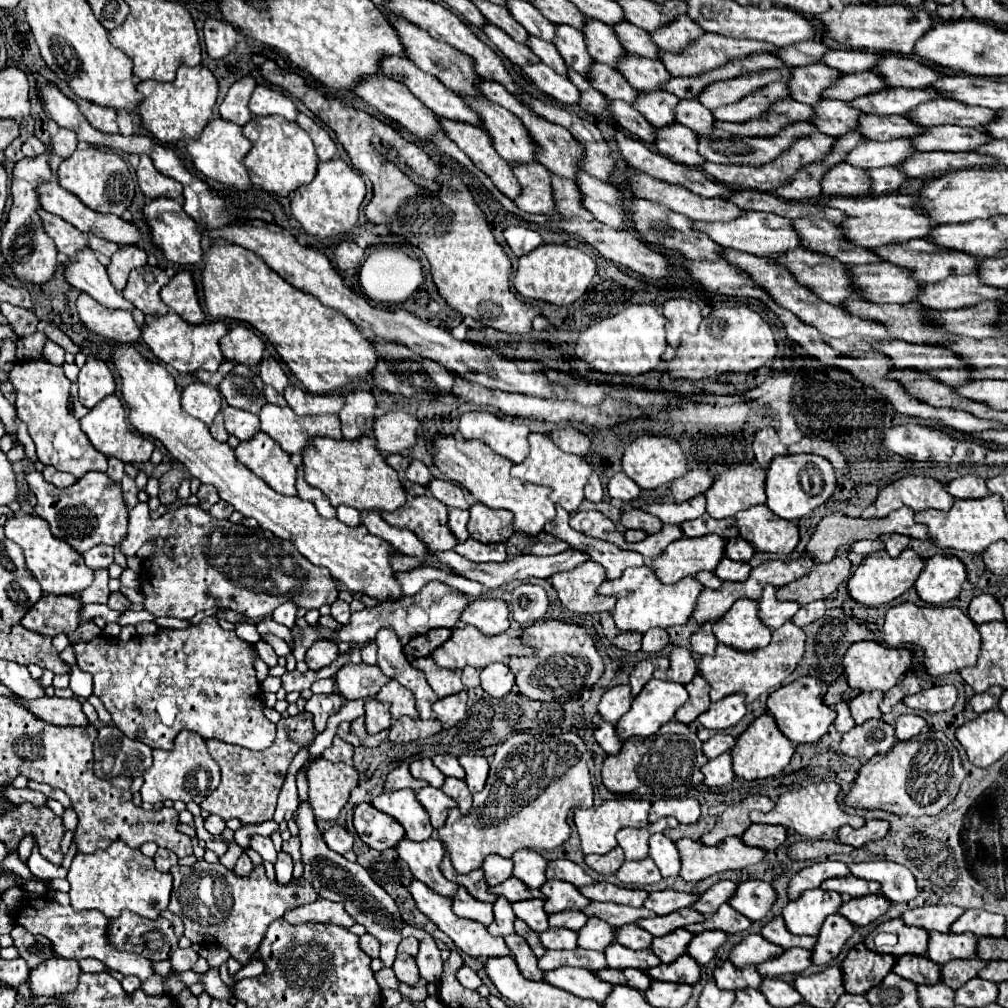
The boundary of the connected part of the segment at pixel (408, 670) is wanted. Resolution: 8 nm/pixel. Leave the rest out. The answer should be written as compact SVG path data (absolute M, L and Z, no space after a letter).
M382 627L374 639L378 643L378 667L390 677L408 687L416 697L416 709L420 719L432 719L432 705L438 697L432 693L424 673L414 669L402 651L402 643L394 629Z

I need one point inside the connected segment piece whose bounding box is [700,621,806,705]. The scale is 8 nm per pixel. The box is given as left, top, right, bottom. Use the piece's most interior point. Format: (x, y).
(728, 671)

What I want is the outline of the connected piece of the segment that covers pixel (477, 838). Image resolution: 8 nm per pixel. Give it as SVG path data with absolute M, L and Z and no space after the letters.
M516 733L504 741L504 747L498 747L492 763L486 787L480 793L474 793L474 803L468 815L452 815L446 819L444 827L438 829L438 837L450 853L452 865L458 873L470 873L482 867L484 859L492 853L502 857L512 857L520 849L556 849L564 845L570 837L568 813L576 807L592 807L594 787L590 781L588 763L594 755L588 751L586 743L578 733L562 735L526 735Z

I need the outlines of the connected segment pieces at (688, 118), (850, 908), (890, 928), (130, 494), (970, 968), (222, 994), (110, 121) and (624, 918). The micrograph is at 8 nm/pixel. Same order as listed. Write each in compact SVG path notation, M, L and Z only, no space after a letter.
M680 101L678 103L678 123L694 129L696 133L712 133L714 127L714 115L710 109L706 109L700 101Z
M866 895L860 899L848 899L840 913L854 925L870 925L878 921L890 909L890 901L884 895Z
M892 919L892 921L886 921L882 925L878 925L874 929L874 933L868 935L868 939L864 941L864 945L870 949L870 951L876 951L876 945L874 945L874 935L876 933L896 933L898 935L898 943L896 943L896 955L926 955L926 949L928 949L928 931L926 929L920 929L920 927L908 927L904 925L902 919Z
M130 475L122 477L122 493L124 493L124 501L126 501L128 509L132 509L138 503L138 489L136 489L134 477L130 477Z
M972 957L972 959L956 959L946 965L942 965L942 983L946 983L950 989L960 989L966 981L978 975L980 969L984 969L988 963Z
M208 969L208 971L202 975L202 983L204 983L206 993L210 993L214 999L220 999L220 1001L230 1001L230 999L234 999L234 993L232 993L230 985L226 985L226 983L220 979L218 969Z
M92 103L92 105L88 107L88 111L84 113L84 117L86 117L88 123L90 123L94 129L98 129L98 131L118 133L118 123L116 123L118 113L116 113L112 107L102 107L102 105Z
M592 901L590 909L584 909L584 913L600 917L616 929L628 923L638 923L640 919L656 917L650 909L644 909L644 907L634 909L634 907L624 907L624 905L614 905L614 903L596 903L596 901Z

